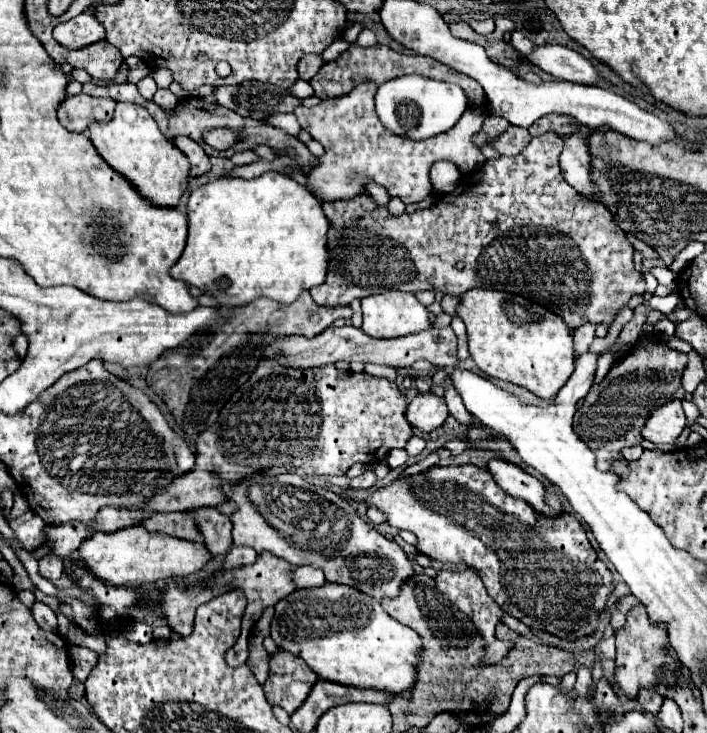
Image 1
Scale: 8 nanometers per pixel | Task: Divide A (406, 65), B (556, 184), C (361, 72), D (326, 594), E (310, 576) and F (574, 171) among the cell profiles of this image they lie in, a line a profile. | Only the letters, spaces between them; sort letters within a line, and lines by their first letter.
A C
B
D
E
F

